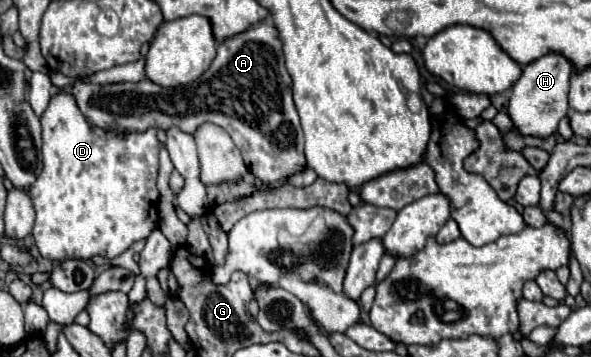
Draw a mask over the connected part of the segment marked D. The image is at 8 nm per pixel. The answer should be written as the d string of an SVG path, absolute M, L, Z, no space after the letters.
M59 91L57 95L51 97L49 107L41 115L41 127L43 127L43 171L31 185L31 201L37 213L33 237L39 247L39 253L49 261L89 259L93 255L117 257L135 241L147 239L159 223L157 131L149 129L145 133L117 135L93 129L81 115L73 95L69 95L67 91Z

